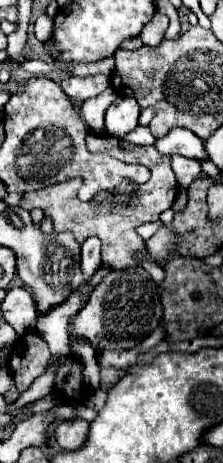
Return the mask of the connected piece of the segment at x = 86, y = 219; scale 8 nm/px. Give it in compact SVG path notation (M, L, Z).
M88 134L86 148L92 154L110 154L126 164L142 164L152 172L152 178L148 180L146 186L140 186L140 190L134 192L134 198L130 198L130 194L100 194L98 198L94 198L94 202L78 200L78 190L80 190L82 180L74 178L74 180L62 182L58 186L48 186L46 190L24 194L22 202L18 206L26 208L26 210L42 208L42 212L54 220L54 230L74 232L74 236L78 238L80 244L88 236L98 236L102 242L102 260L106 264L110 264L114 270L122 270L126 266L136 266L132 254L136 250L142 250L146 254L146 248L144 248L144 240L136 234L134 228L144 222L156 222L160 212L174 204L176 192L178 192L178 182L170 168L170 158L160 154L154 146L136 146L136 144L130 144L130 142L114 138L114 136Z

